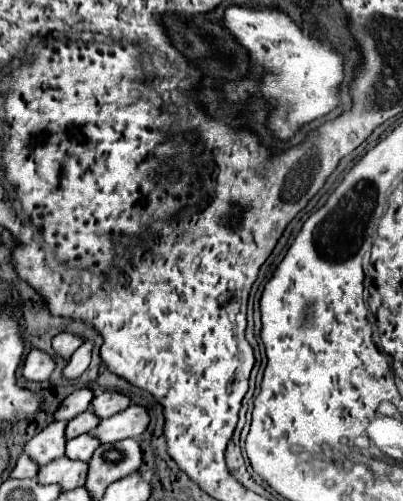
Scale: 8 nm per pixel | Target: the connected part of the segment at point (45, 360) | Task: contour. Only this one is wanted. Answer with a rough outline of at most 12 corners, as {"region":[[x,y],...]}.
{"region":[[31,349],[23,363],[27,381],[47,381],[55,361]]}

